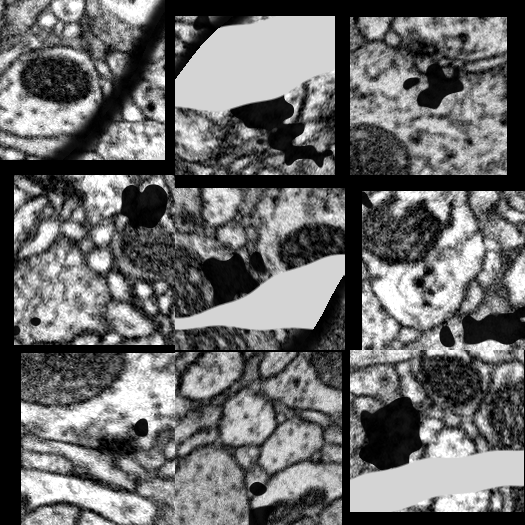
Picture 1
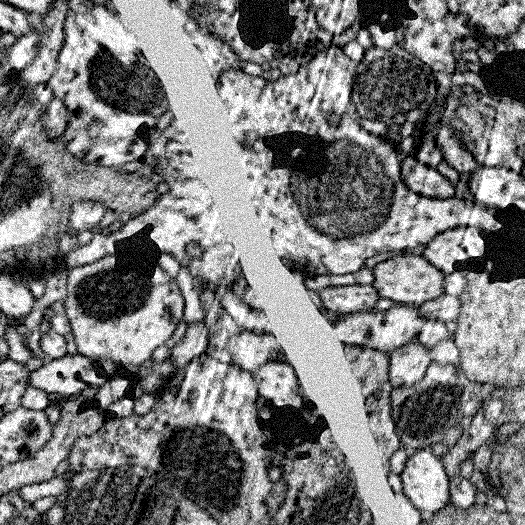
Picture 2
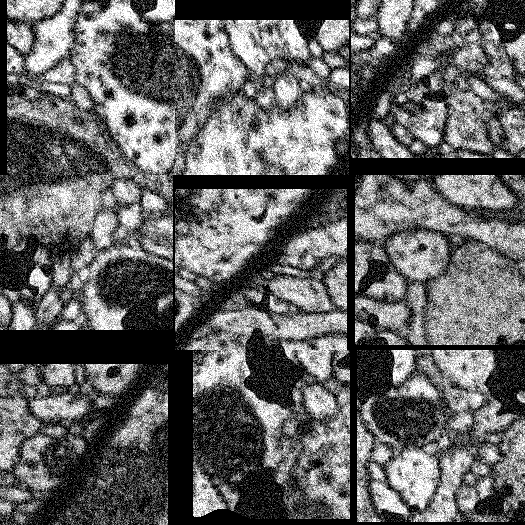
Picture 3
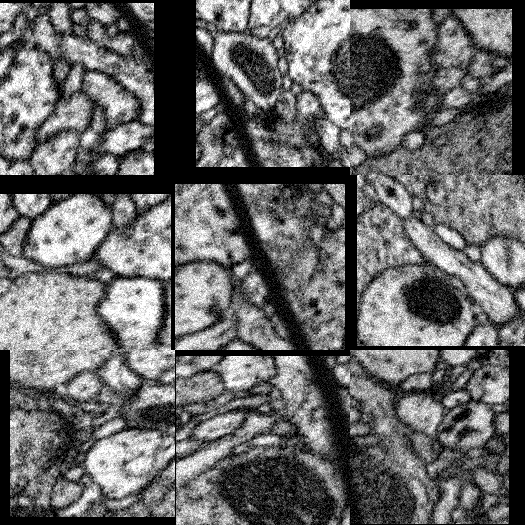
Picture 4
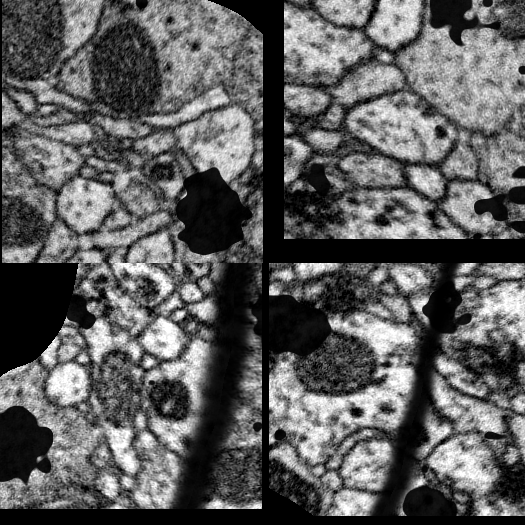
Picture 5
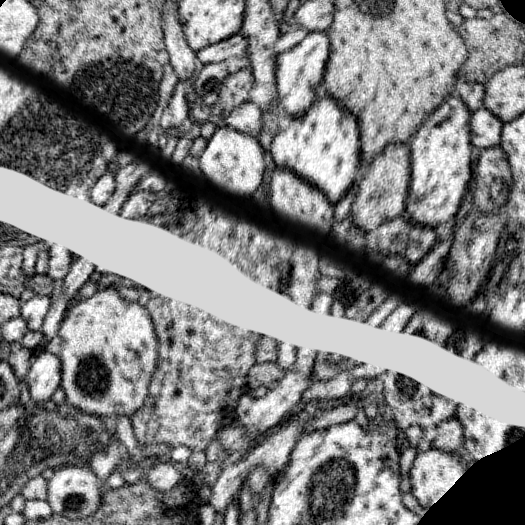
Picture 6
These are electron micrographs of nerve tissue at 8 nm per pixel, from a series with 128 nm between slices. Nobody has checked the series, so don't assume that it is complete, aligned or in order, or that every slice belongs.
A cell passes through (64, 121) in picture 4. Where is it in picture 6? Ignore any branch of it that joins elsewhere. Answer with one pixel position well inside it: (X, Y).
(474, 246)

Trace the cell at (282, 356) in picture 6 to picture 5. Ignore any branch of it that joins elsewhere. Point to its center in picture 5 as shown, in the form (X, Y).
(503, 268)

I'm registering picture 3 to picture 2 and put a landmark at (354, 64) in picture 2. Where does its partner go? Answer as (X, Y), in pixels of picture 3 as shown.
(363, 60)

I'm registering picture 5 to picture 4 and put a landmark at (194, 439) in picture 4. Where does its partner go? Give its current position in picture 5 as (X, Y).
(155, 144)

